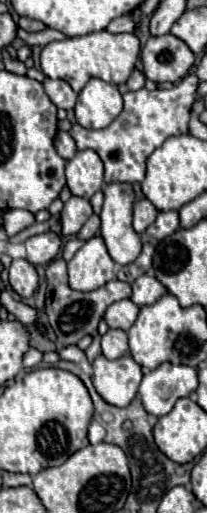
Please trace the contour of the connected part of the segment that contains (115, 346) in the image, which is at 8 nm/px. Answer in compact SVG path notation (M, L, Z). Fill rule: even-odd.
M108 330L102 336L102 354L108 360L116 360L124 354L128 354L128 338L124 330Z

